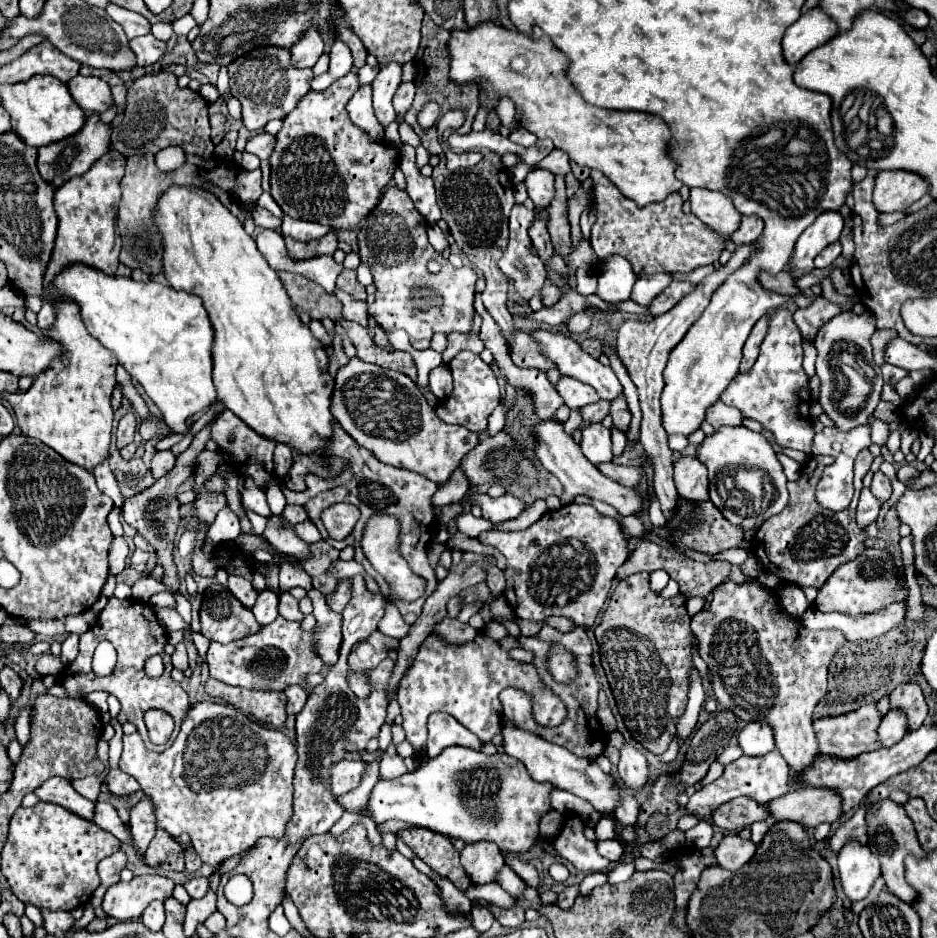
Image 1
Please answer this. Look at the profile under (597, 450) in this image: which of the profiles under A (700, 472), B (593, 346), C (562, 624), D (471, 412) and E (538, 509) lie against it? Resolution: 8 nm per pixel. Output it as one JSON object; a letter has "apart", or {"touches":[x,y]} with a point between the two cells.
{"A":"apart","B":"apart","C":"apart","D":"apart","E":"apart"}

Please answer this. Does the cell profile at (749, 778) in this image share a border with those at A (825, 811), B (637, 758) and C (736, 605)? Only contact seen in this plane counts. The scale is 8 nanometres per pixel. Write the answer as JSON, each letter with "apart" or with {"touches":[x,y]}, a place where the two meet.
{"A":{"touches":[778,797]},"B":"apart","C":{"touches":[784,759]}}

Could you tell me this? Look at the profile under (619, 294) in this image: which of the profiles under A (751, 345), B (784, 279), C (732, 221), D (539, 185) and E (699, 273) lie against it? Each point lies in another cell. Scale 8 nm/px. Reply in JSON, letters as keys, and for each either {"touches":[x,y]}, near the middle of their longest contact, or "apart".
{"A":"apart","B":"apart","C":"apart","D":"apart","E":"apart"}

